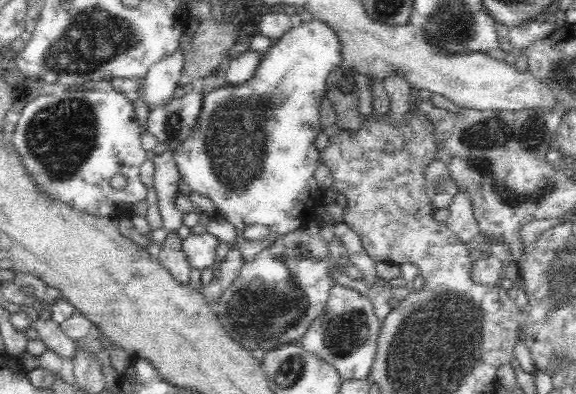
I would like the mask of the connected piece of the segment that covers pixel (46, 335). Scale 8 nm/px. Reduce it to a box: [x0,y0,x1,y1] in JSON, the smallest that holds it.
[28,317,76,362]

